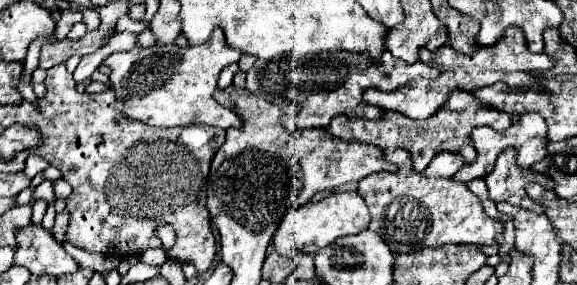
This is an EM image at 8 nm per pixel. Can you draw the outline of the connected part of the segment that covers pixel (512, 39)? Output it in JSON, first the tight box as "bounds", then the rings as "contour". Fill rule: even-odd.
{"bounds":[419,26,555,86],"contour":[[[509,26],[505,30],[505,34],[499,38],[499,42],[495,42],[493,46],[487,46],[487,48],[479,48],[473,54],[459,54],[451,46],[441,46],[437,52],[419,50],[419,60],[421,62],[435,62],[435,66],[439,70],[463,68],[463,80],[485,82],[485,86],[495,84],[495,82],[505,82],[507,86],[539,86],[537,84],[539,78],[529,74],[529,70],[545,70],[545,68],[551,68],[555,62],[553,58],[547,58],[547,54],[529,52],[525,38],[523,38],[523,32],[513,26]]]}

